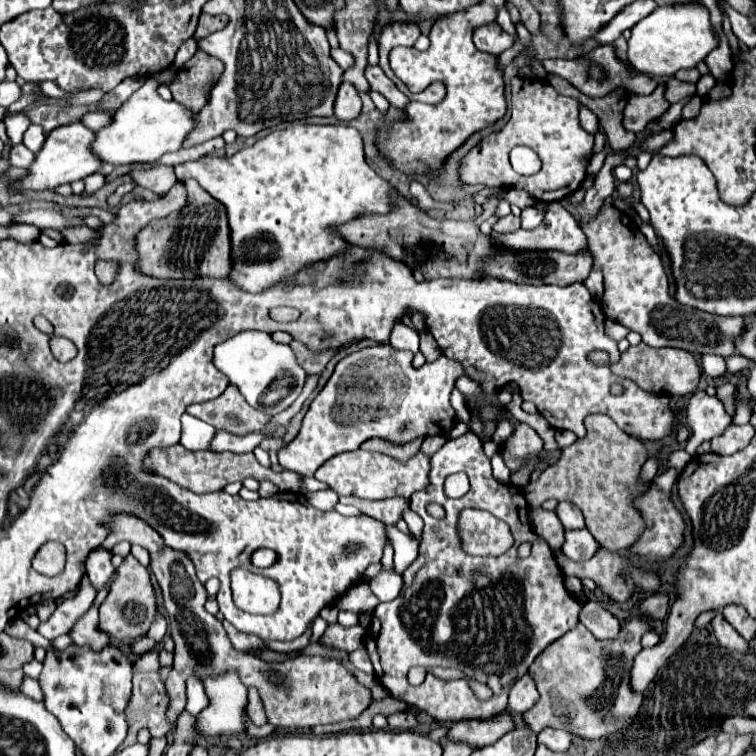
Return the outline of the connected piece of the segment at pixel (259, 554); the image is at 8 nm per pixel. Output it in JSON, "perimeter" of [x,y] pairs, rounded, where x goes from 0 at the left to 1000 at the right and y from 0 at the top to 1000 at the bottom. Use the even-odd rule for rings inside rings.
{"perimeter":[[[345,725],[345,728],[337,728],[337,730],[332,733],[332,746],[335,746],[337,751],[356,751],[356,749],[364,743],[364,738],[366,738],[366,733],[364,733],[361,728]]]}

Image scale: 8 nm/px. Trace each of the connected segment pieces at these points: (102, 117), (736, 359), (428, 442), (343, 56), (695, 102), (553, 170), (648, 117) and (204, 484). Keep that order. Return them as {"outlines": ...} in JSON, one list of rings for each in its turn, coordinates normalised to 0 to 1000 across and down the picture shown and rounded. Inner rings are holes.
{"outlines":[[[[118,148],[118,151],[110,151],[107,156],[107,164],[112,164],[115,169],[120,172],[131,172],[131,167],[142,167],[142,161],[147,159],[144,151],[131,151],[131,148]]],[[[970,470],[964,474],[959,474],[962,491],[966,493],[979,493],[985,488],[992,488],[997,479],[980,470]]],[[[567,577],[561,581],[556,595],[566,603],[577,599],[591,583],[590,577]]],[[[440,63],[438,66],[438,74],[443,77],[443,82],[456,93],[456,90],[462,90],[464,85],[467,85],[467,77],[464,77],[464,71],[462,69],[456,69],[456,66],[451,66],[451,63]]],[[[919,124],[919,127],[903,140],[903,156],[909,159],[909,156],[922,153],[922,148],[925,148],[925,143],[927,143],[927,135],[930,135],[930,130],[927,130],[925,124]]],[[[692,101],[676,103],[679,119],[679,151],[673,161],[634,185],[634,190],[607,214],[607,235],[612,243],[636,243],[647,249],[684,249],[700,254],[713,267],[734,267],[755,257],[774,238],[774,222],[784,206],[784,177],[774,175],[763,156],[766,135],[734,122],[721,106],[697,106]],[[679,193],[702,193],[718,214],[716,228],[705,233],[681,230],[673,217],[673,201]]],[[[872,111],[858,127],[835,127],[827,140],[824,167],[835,175],[851,175],[858,161],[872,156],[888,138],[880,130],[880,111]]],[[[226,590],[224,595],[202,595],[200,603],[194,603],[194,616],[200,622],[205,622],[208,627],[216,627],[218,632],[229,635],[237,643],[253,643],[255,651],[261,653],[271,653],[271,651],[284,651],[284,648],[295,648],[300,640],[306,638],[319,638],[324,632],[337,632],[337,635],[358,635],[361,640],[369,643],[369,648],[374,651],[396,651],[401,643],[401,630],[390,627],[385,622],[374,622],[374,624],[361,624],[358,619],[351,619],[340,611],[340,606],[335,603],[335,598],[327,601],[308,601],[308,598],[279,598],[279,595],[263,595],[263,598],[253,598],[247,593],[237,590]]]]}

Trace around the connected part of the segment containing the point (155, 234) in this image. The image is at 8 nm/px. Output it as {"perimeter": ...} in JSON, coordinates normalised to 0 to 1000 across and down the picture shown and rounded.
{"perimeter":[[[258,235],[245,238],[245,246],[250,257],[247,272],[221,288],[202,291],[184,307],[184,354],[210,368],[255,370],[261,365],[300,365],[306,357],[306,304],[300,296],[300,278],[287,262],[274,257]]]}

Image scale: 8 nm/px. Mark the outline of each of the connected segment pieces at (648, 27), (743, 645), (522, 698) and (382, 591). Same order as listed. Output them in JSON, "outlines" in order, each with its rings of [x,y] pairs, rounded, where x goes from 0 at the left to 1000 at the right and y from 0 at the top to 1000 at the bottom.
{"outlines":[[[[927,5],[869,8],[869,13],[835,37],[829,56],[829,82],[837,93],[861,101],[890,101],[901,90],[919,90],[943,63],[948,50],[943,45],[938,16]]],[[[948,810],[948,815],[940,820],[940,828],[954,854],[964,860],[988,860],[991,852],[975,839],[975,833],[970,833],[970,828],[954,815],[954,810]]],[[[694,892],[692,897],[687,897],[676,915],[673,915],[673,939],[679,944],[692,944],[697,942],[700,937],[708,934],[708,929],[713,926],[713,915],[710,915],[710,907],[705,902],[705,897],[700,892]]],[[[507,754],[499,765],[488,770],[488,775],[503,796],[515,796],[530,783],[530,765],[522,757],[515,759],[512,754]]]]}

